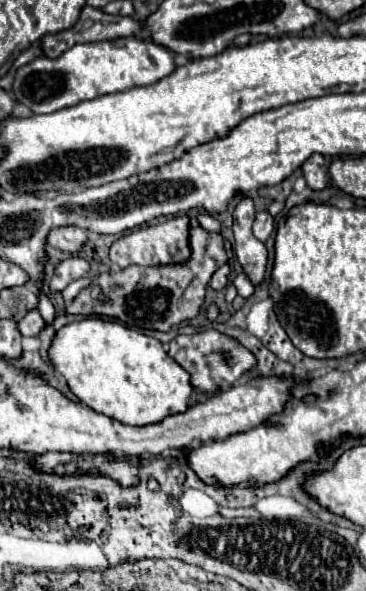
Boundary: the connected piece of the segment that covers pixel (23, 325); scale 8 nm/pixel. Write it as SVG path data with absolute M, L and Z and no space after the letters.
M31 309L31 311L19 321L19 331L21 331L23 335L35 337L43 327L45 327L45 321L41 319L41 315L39 315L37 309Z

